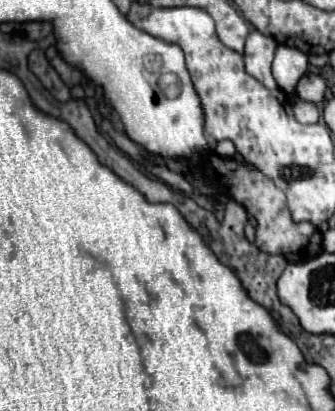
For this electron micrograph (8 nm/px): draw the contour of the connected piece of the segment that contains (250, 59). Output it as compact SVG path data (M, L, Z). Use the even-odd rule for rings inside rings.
M253 30L245 44L245 70L257 78L265 88L273 90L275 78L271 74L271 62L275 56L275 40L271 36L265 36L257 30Z

